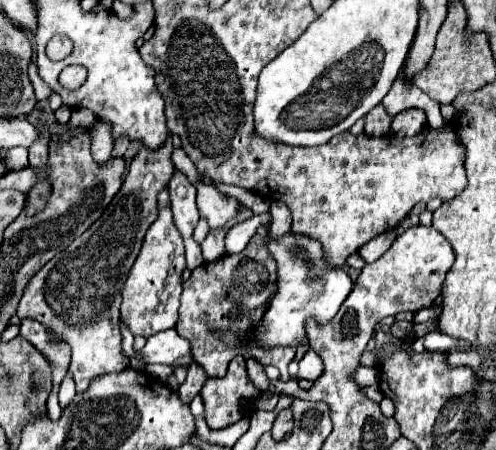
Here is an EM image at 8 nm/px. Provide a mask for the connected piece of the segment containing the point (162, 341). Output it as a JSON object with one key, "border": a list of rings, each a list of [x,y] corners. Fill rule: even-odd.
{"border":[[[123,329],[123,355],[125,357],[137,357],[143,363],[163,363],[163,365],[171,365],[173,361],[191,355],[191,345],[187,339],[179,337],[175,329],[167,329],[161,331],[157,335],[151,335],[145,343],[143,349],[135,351],[133,349],[133,335]]]}

